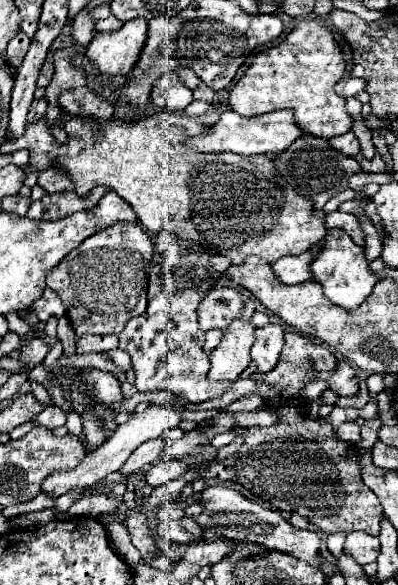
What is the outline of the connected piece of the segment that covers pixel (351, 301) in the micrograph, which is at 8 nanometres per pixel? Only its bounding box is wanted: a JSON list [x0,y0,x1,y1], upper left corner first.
[311,229,377,309]

